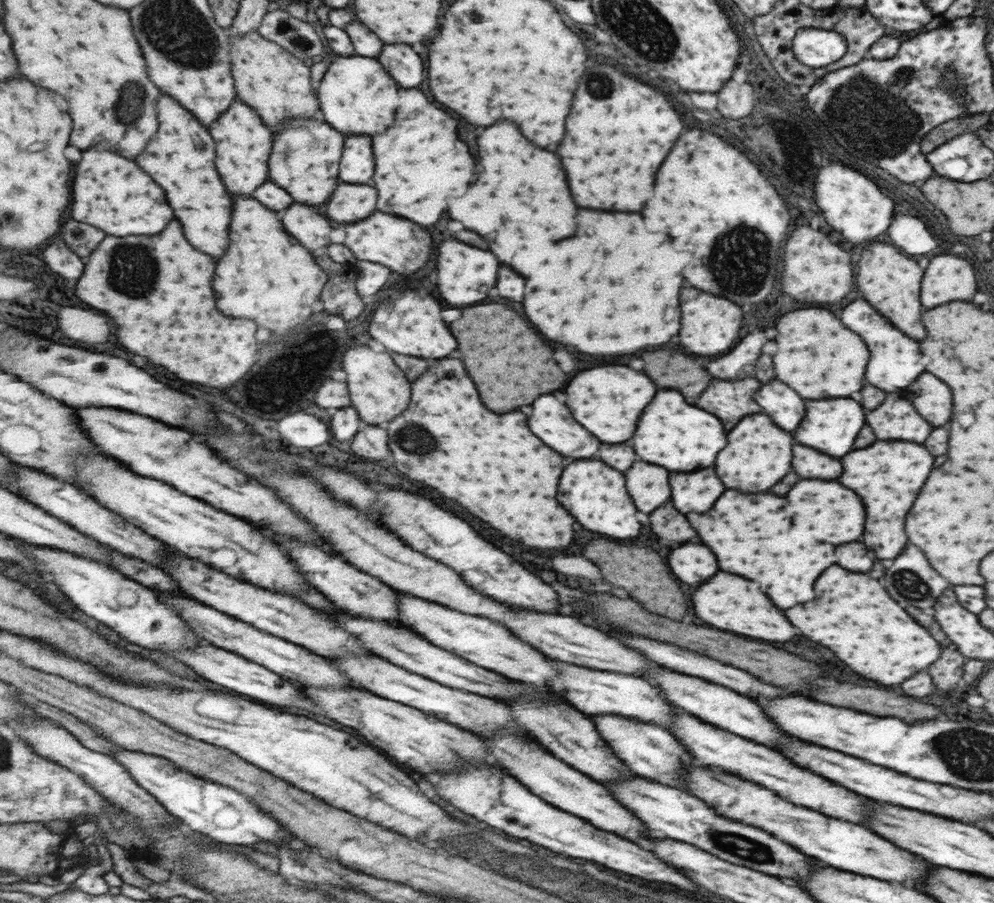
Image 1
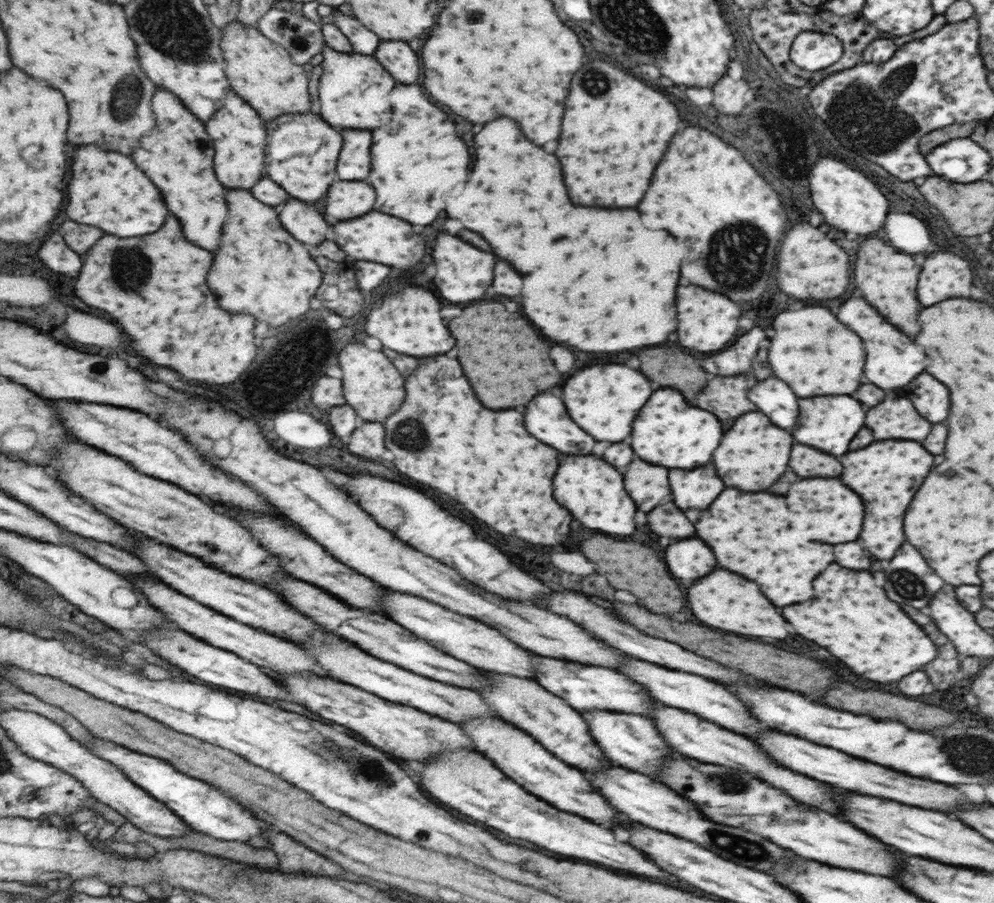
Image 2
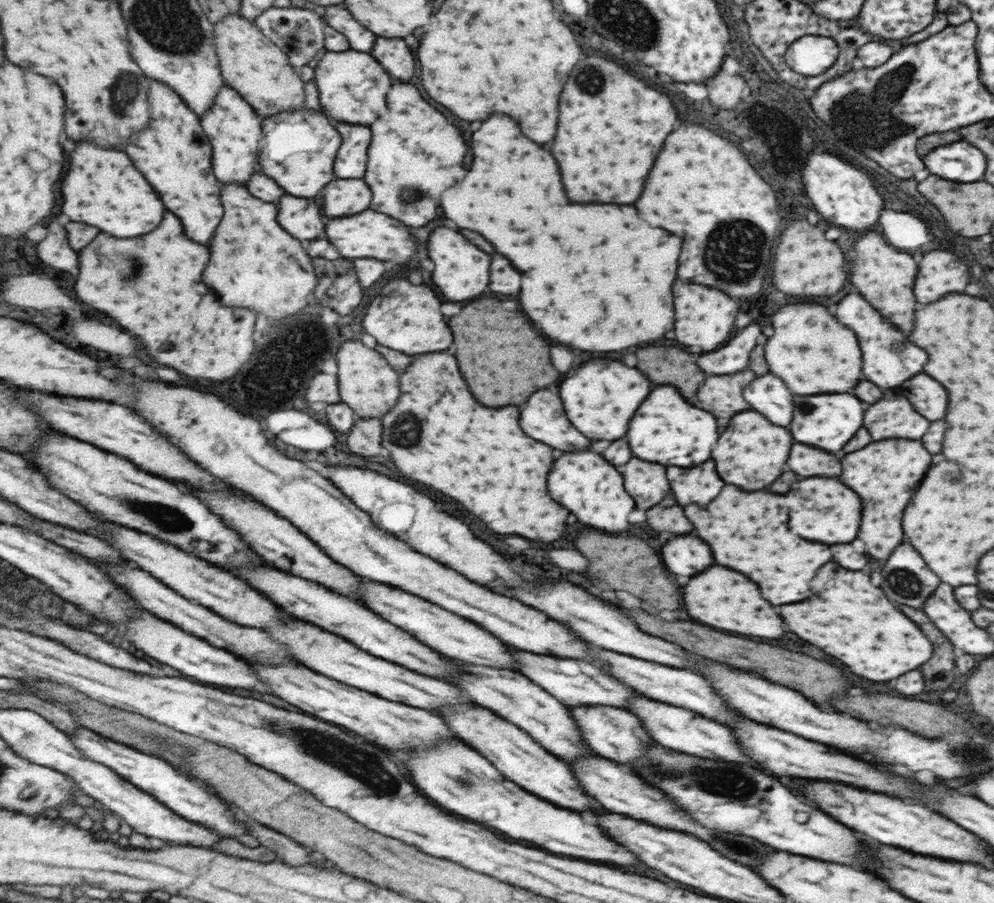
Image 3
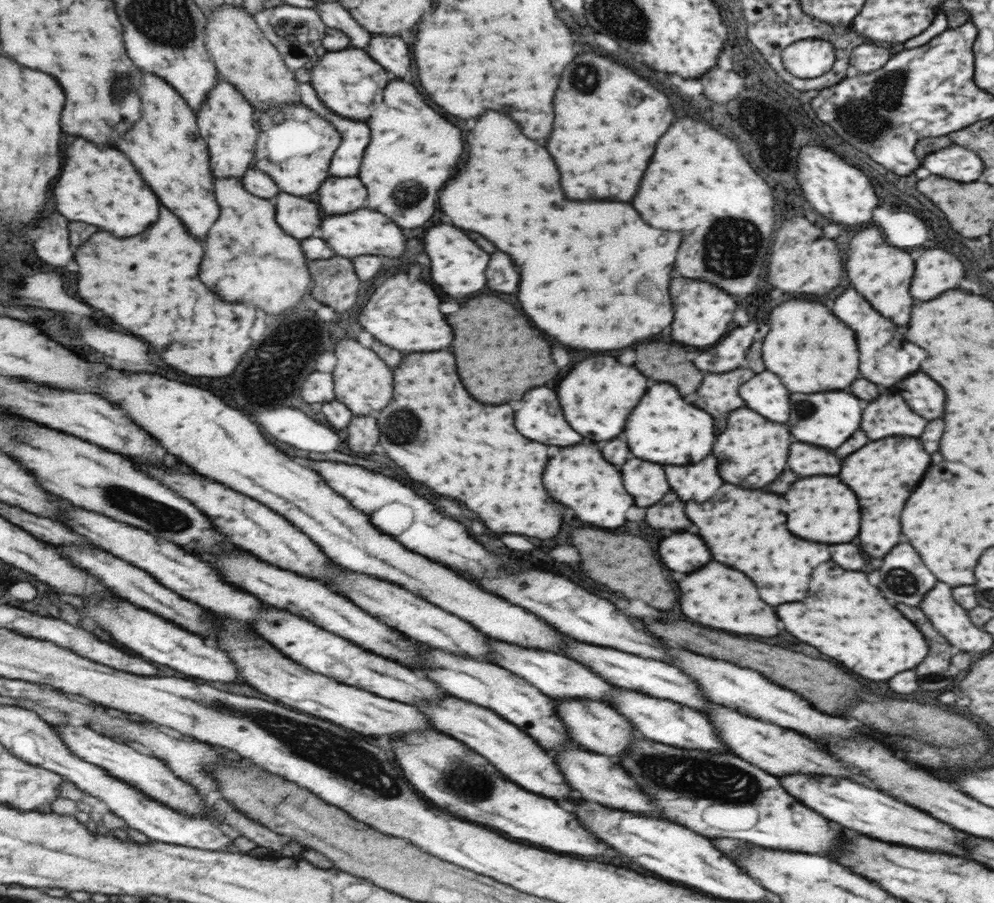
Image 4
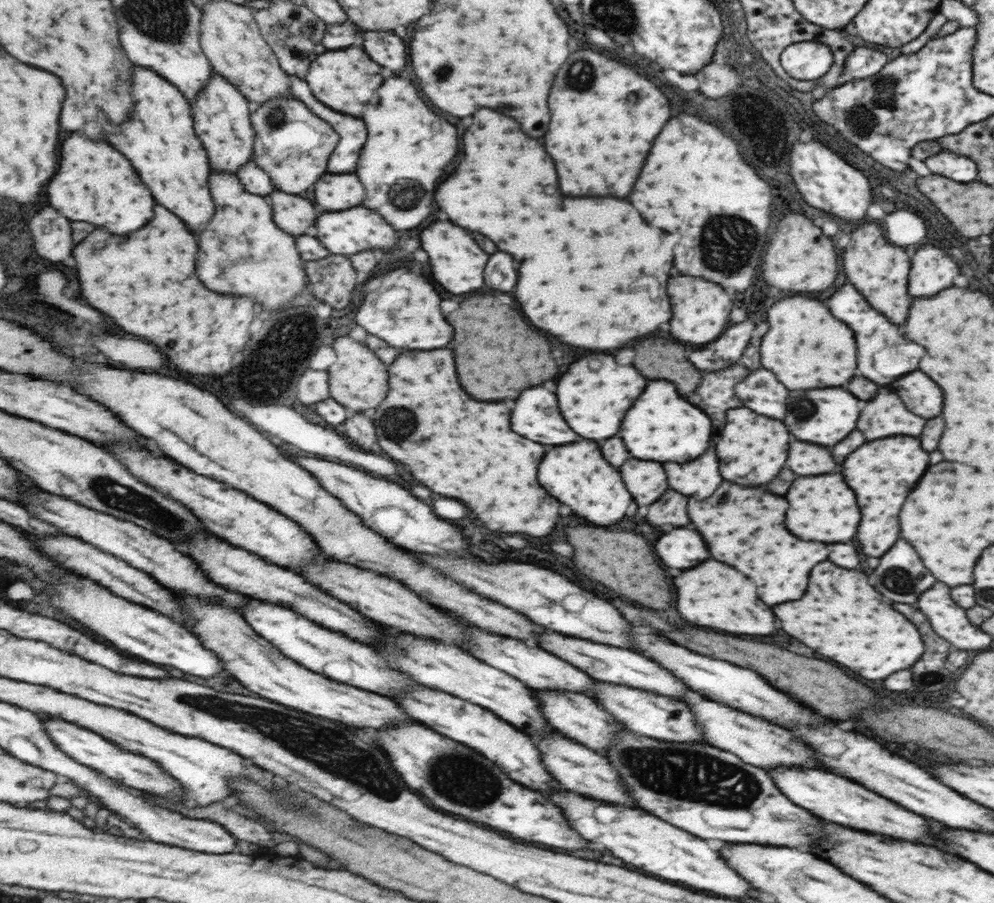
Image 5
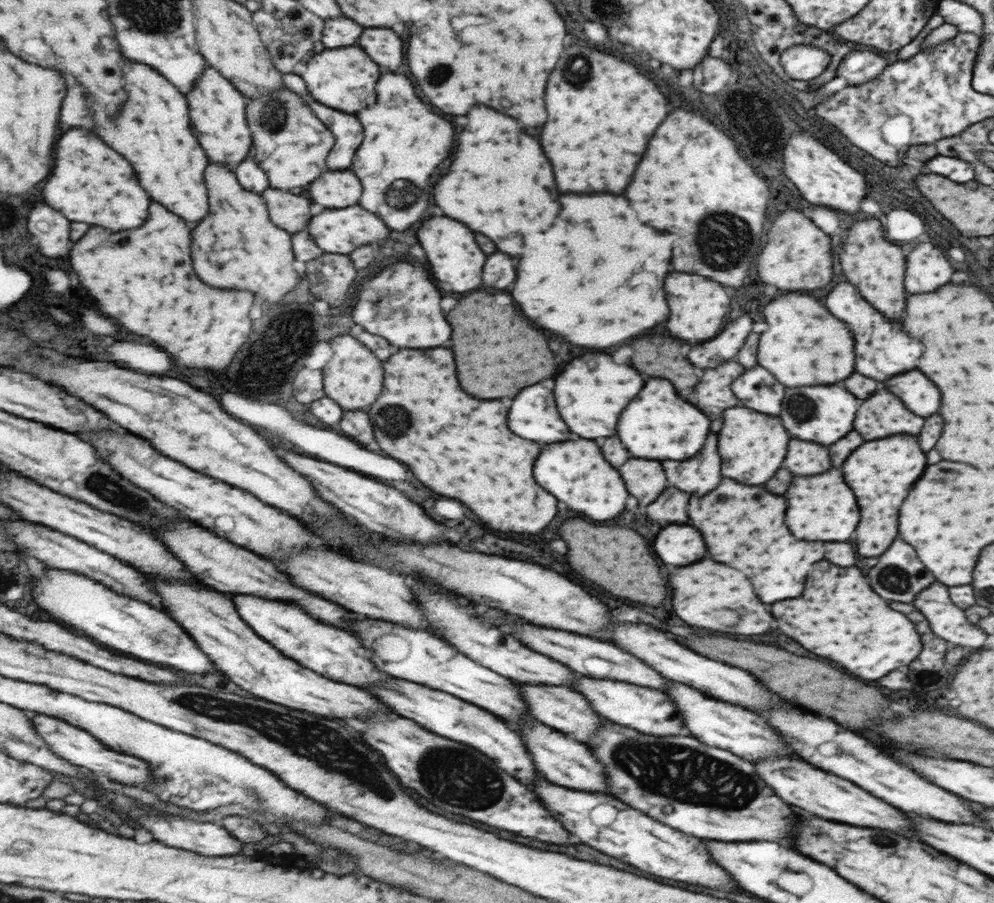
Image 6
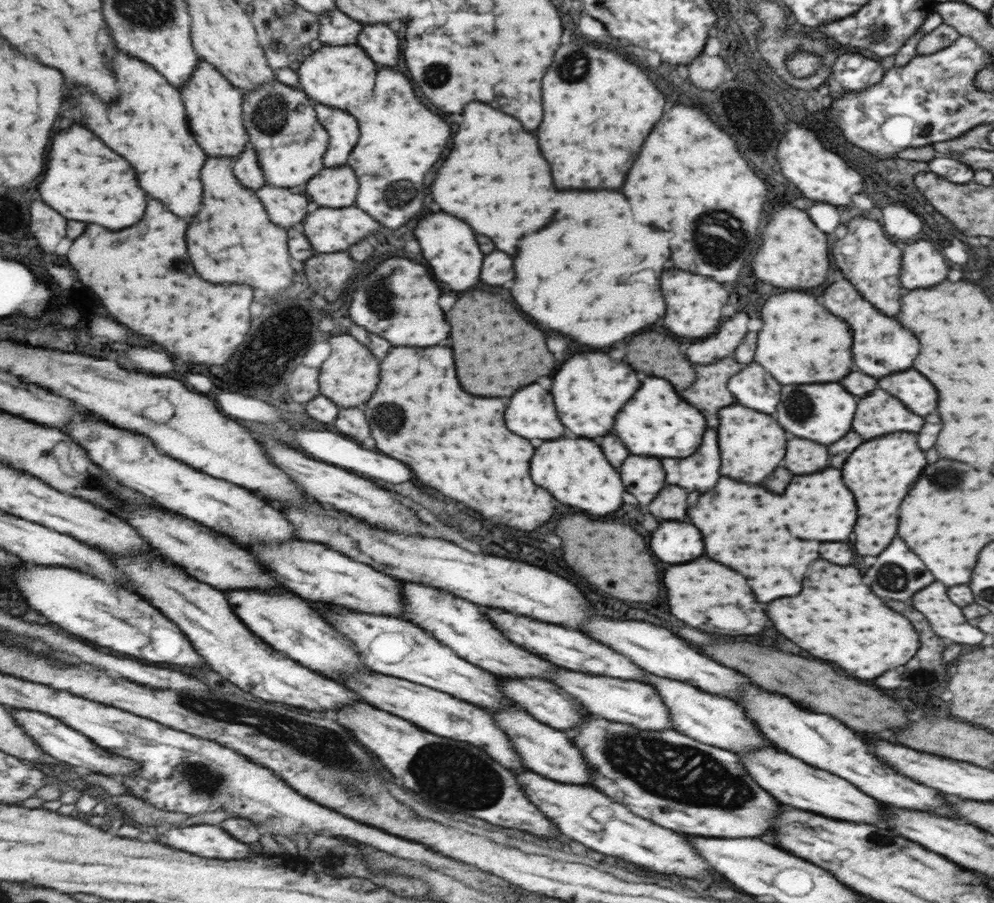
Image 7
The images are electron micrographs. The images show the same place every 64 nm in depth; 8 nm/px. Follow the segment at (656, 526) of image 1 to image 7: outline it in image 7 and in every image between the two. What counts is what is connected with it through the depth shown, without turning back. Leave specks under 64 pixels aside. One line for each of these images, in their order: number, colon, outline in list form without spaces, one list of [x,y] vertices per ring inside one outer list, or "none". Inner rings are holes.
2: [[[671,502],[659,504],[655,512],[647,512],[647,524],[659,536],[669,536],[677,540],[693,536],[693,526],[685,520],[683,512],[677,510]]]
3: [[[673,496],[663,498],[659,504],[655,504],[653,508],[649,508],[645,512],[647,516],[647,524],[649,528],[657,530],[657,532],[671,532],[671,534],[687,534],[691,532],[691,524],[687,522],[687,518],[683,516],[681,508],[675,504]]]
4: [[[665,494],[655,506],[647,508],[645,522],[651,528],[671,528],[671,530],[685,530],[691,522],[683,514],[683,502],[673,494]]]
5: [[[671,488],[661,494],[661,498],[649,506],[647,510],[647,522],[653,526],[671,524],[671,526],[685,526],[689,524],[689,518],[685,514],[687,498],[673,492]]]
6: [[[665,488],[659,498],[655,502],[651,502],[645,508],[647,518],[655,520],[655,522],[679,522],[679,524],[687,524],[689,518],[685,514],[685,506],[687,506],[687,498],[689,494],[677,490],[677,488]]]
7: [[[663,486],[661,492],[649,502],[647,512],[657,520],[681,520],[689,522],[685,516],[685,498],[687,494],[677,486]]]

